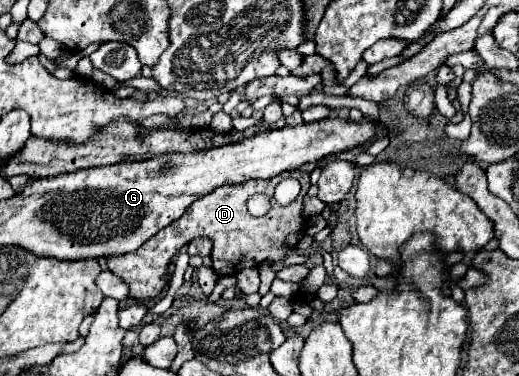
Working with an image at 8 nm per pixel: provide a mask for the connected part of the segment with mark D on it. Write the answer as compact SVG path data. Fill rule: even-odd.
M300 169L290 171L290 173L280 173L278 177L272 177L270 181L248 181L242 185L218 187L212 193L204 195L202 199L194 201L178 221L170 223L166 229L162 229L162 233L158 233L158 237L152 237L150 241L146 241L146 245L142 245L134 253L108 257L108 267L112 273L122 277L130 285L130 297L154 299L166 285L168 263L172 255L176 255L184 245L188 245L196 237L212 239L214 243L212 267L220 277L238 275L242 269L258 267L262 261L276 262L278 259L284 259L290 253L286 245L286 237L304 233L310 227L308 217L304 215L304 207L302 207L302 199L308 189L310 189L310 173L300 171ZM286 177L296 177L300 181L302 185L300 195L286 207L280 207L274 201L270 201L272 209L264 217L260 219L252 217L246 206L248 197L256 193L264 193L272 197L274 187Z

